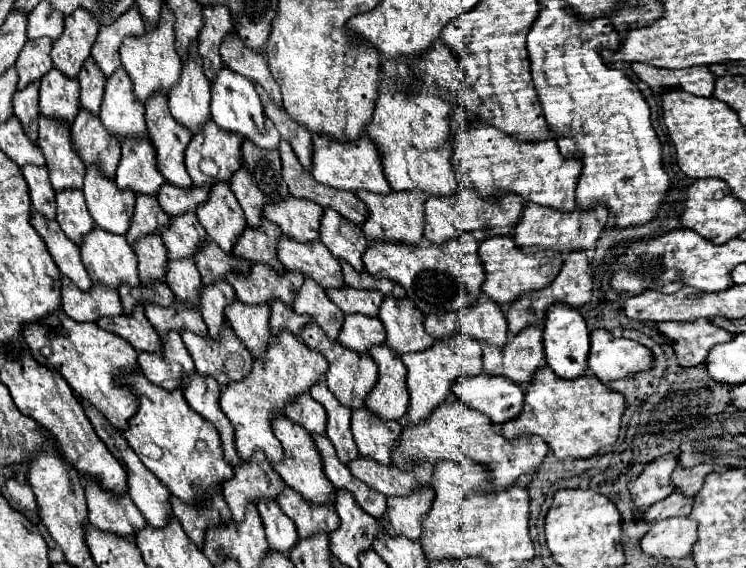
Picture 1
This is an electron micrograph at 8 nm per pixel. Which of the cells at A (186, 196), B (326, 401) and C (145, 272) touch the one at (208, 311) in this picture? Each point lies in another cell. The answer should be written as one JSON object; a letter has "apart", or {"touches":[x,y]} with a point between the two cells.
{"A":"apart","B":"apart","C":"apart"}

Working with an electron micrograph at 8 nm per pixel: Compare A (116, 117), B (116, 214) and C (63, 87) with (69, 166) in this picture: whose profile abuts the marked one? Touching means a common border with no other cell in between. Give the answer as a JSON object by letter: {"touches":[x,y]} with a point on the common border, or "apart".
{"A":"apart","B":{"touches":[83,177]},"C":{"touches":[54,118]}}

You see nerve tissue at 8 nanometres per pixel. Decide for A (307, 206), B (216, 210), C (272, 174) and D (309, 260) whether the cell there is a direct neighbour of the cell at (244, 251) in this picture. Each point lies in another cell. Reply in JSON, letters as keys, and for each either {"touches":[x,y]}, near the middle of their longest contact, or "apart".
{"A":{"touches":[274,223]},"B":{"touches":[238,237]},"C":{"touches":[258,224]},"D":{"touches":[276,253]}}

